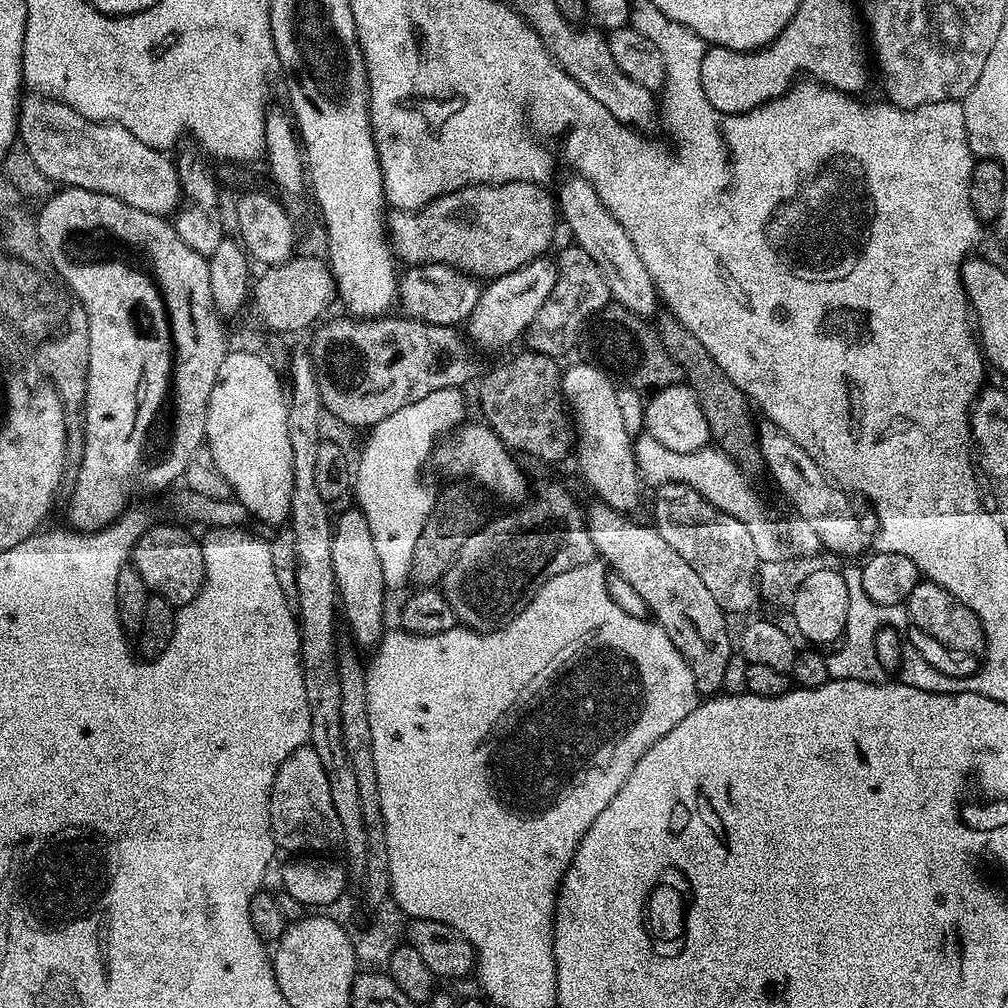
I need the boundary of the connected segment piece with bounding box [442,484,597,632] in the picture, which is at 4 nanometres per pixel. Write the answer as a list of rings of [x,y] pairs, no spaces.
[[[548,484],[534,496],[521,503],[517,512],[508,512],[489,524],[488,521],[481,523],[479,530],[470,533],[466,542],[462,542],[462,550],[456,552],[452,564],[446,570],[442,591],[446,602],[450,602],[450,610],[454,610],[457,621],[463,627],[472,628],[475,632],[493,632],[496,628],[504,627],[535,598],[538,590],[542,590],[550,578],[588,564],[597,555],[590,538],[585,509],[582,504],[580,508],[570,489],[560,484]]]

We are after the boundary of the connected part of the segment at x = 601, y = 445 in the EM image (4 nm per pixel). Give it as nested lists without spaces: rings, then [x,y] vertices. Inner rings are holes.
[[[586,360],[568,368],[566,366],[561,373],[561,392],[570,407],[574,423],[574,450],[578,454],[578,468],[591,488],[598,492],[601,503],[626,514],[638,504],[640,479],[632,450],[634,442],[631,434],[628,434],[622,404],[612,383],[613,379],[603,369]]]

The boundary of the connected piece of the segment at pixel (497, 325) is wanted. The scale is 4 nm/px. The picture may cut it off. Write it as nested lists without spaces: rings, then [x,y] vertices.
[[[537,258],[523,264],[505,276],[495,277],[492,284],[483,289],[478,298],[478,306],[469,314],[466,321],[466,336],[473,345],[484,348],[504,348],[527,333],[530,322],[542,310],[550,290],[556,281],[556,265],[551,259]]]

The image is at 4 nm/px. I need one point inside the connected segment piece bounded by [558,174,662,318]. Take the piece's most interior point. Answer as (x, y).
(596, 230)

